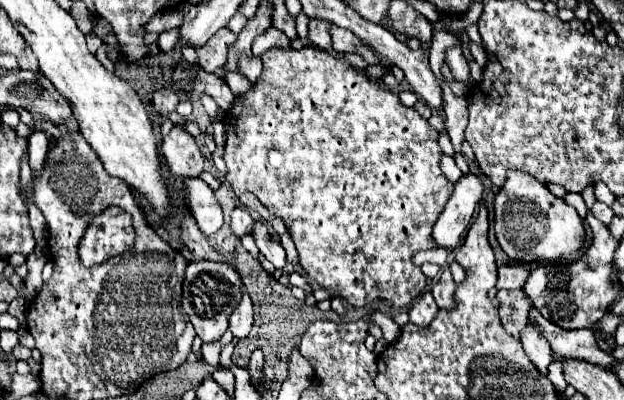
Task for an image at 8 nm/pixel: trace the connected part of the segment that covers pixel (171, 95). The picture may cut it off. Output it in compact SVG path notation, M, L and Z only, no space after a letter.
M165 87L165 89L159 89L155 91L153 95L153 103L155 103L155 109L163 115L167 113L173 113L177 103L179 103L179 93L173 89L173 87Z

